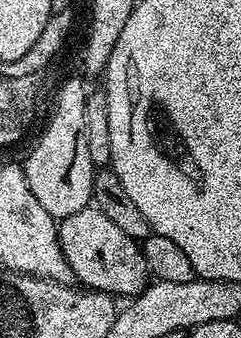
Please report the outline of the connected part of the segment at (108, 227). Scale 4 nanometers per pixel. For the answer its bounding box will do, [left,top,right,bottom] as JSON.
[59,208,151,296]

